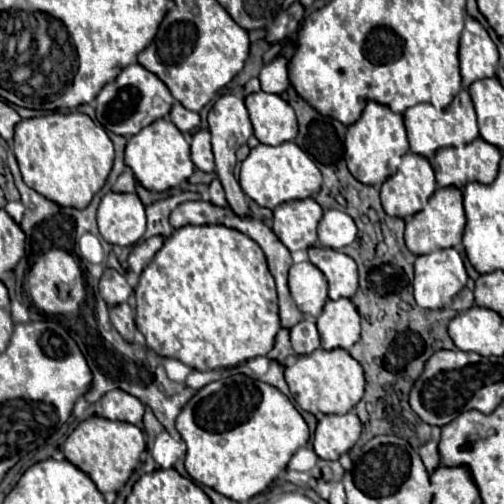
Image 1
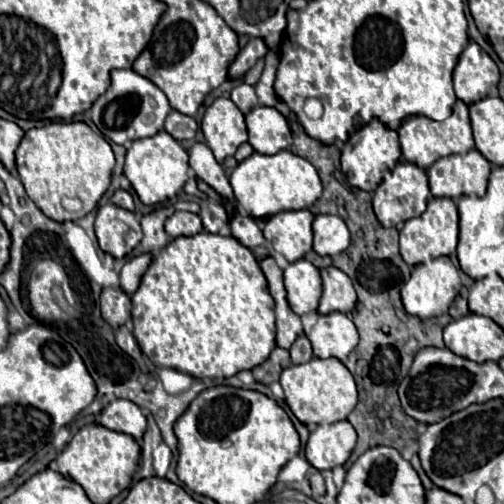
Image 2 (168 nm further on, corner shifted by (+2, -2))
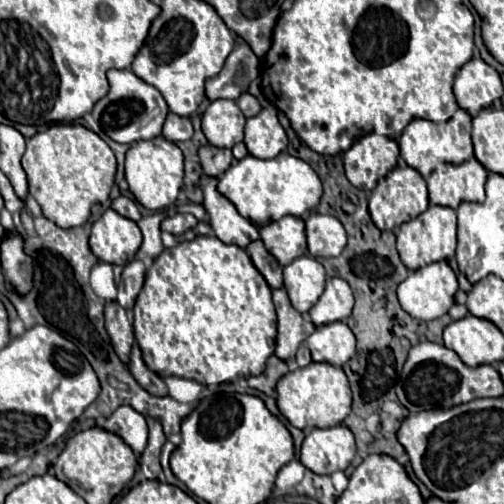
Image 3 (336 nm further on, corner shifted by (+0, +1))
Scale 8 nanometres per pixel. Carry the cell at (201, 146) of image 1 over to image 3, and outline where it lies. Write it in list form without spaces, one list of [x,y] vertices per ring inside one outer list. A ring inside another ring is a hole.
[[[206,181],[204,191],[204,209],[210,217],[210,225],[214,235],[222,243],[234,243],[238,247],[248,247],[248,243],[260,239],[258,229],[244,219],[226,197],[216,191],[218,181]]]

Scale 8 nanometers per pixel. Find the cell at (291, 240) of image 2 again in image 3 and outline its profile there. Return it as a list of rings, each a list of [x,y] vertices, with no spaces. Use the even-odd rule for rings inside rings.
[[[288,215],[260,227],[260,239],[280,265],[288,265],[290,261],[306,255],[304,221],[298,217]]]

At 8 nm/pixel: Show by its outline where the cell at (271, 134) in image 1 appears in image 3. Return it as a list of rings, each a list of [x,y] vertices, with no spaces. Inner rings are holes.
[[[262,109],[260,115],[246,121],[244,145],[256,159],[272,159],[288,147],[288,137],[278,123],[276,111]]]

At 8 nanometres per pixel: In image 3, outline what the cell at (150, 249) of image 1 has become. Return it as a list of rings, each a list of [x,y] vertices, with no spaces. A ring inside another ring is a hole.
[[[134,259],[130,261],[124,271],[122,271],[122,279],[120,279],[120,287],[118,287],[118,305],[124,307],[126,311],[132,311],[134,301],[144,285],[144,263]]]

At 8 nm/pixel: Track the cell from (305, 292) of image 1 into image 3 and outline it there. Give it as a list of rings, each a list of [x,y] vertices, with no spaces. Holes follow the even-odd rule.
[[[308,255],[298,257],[284,267],[284,289],[290,297],[290,303],[300,313],[308,311],[322,295],[326,281],[324,267]]]

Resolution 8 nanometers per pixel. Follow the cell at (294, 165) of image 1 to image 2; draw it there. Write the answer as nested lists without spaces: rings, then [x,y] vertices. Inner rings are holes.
[[[280,150],[272,156],[254,152],[236,166],[230,176],[230,184],[234,198],[252,218],[268,218],[284,210],[310,208],[322,196],[322,184],[316,168],[290,150]]]

